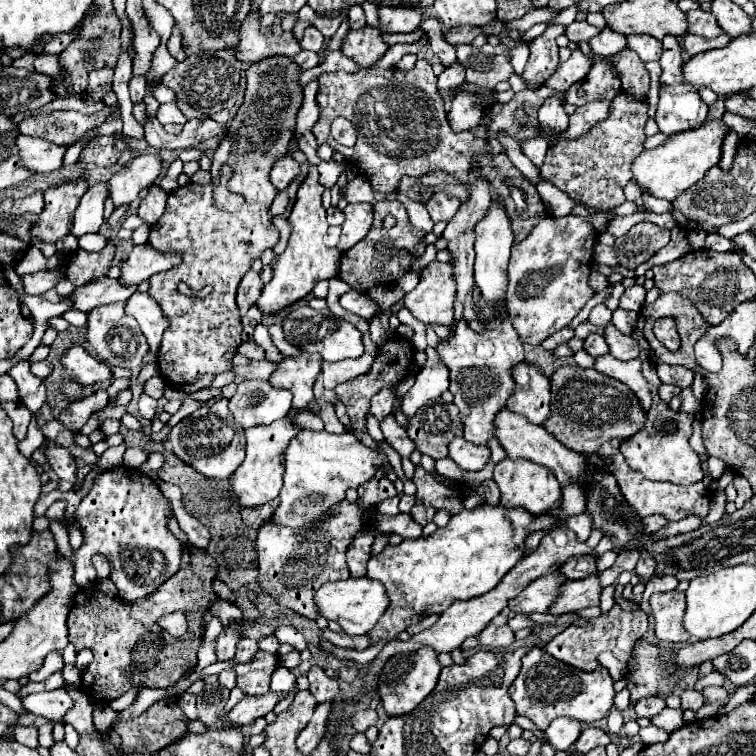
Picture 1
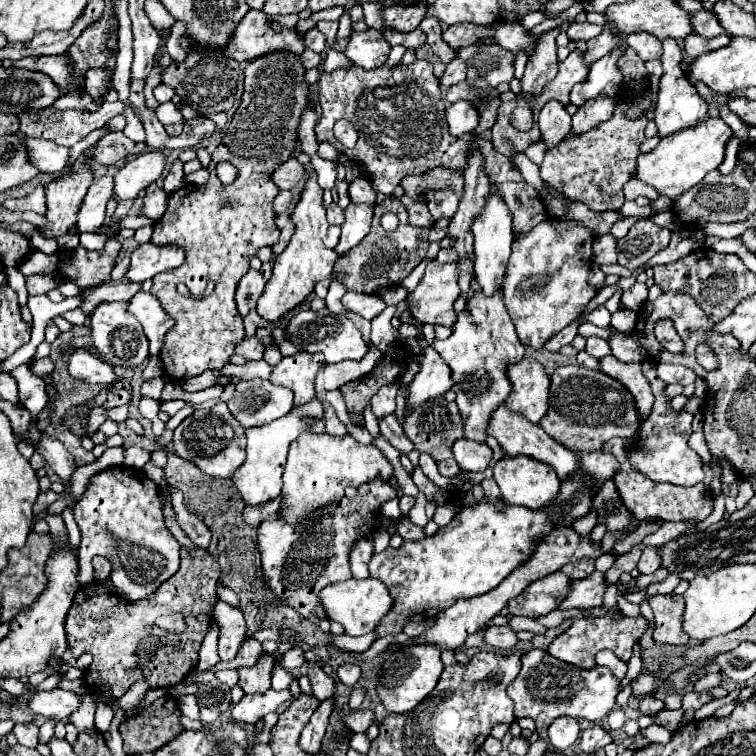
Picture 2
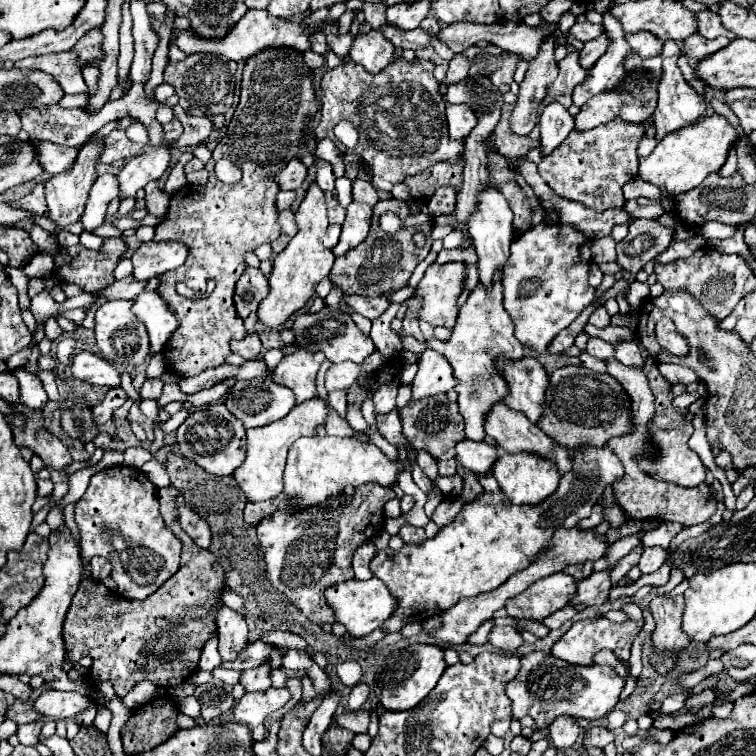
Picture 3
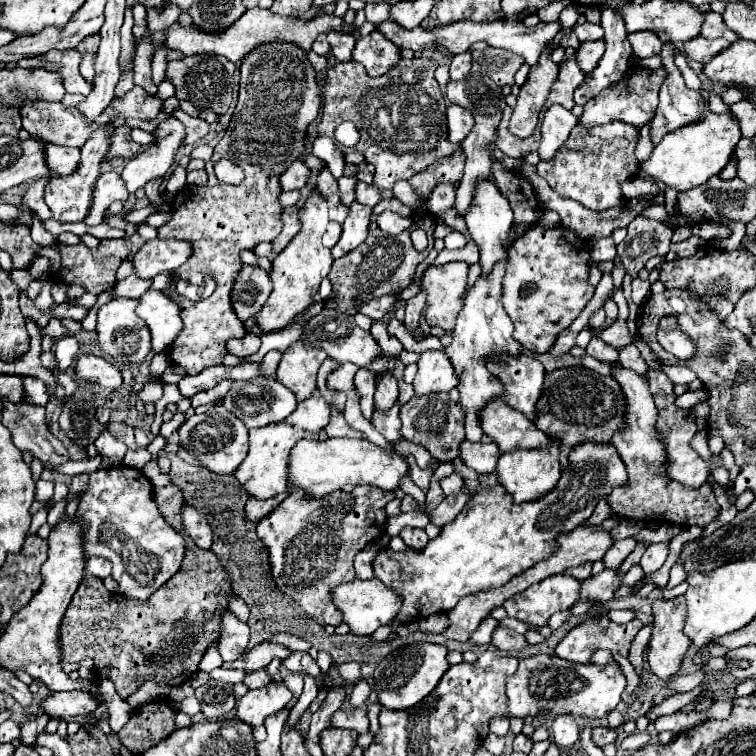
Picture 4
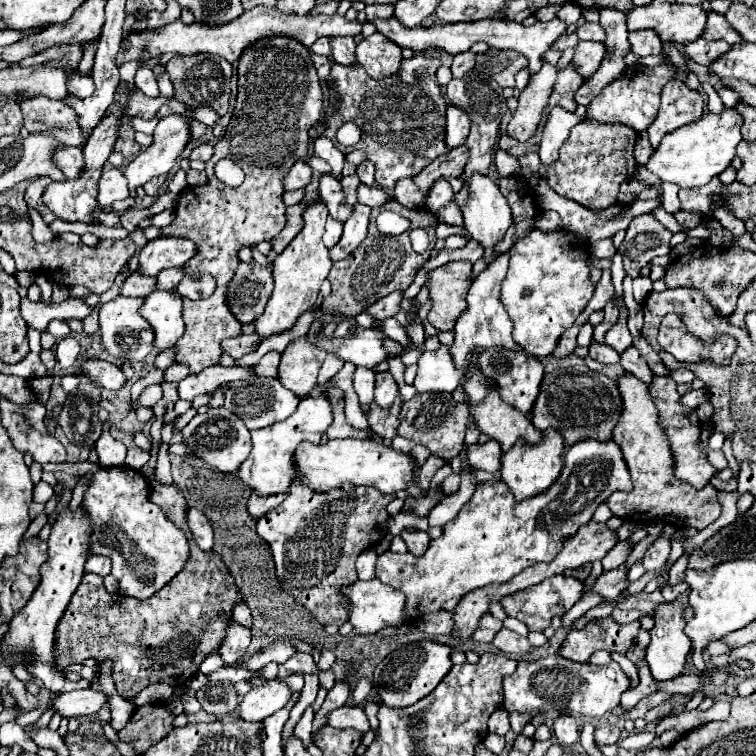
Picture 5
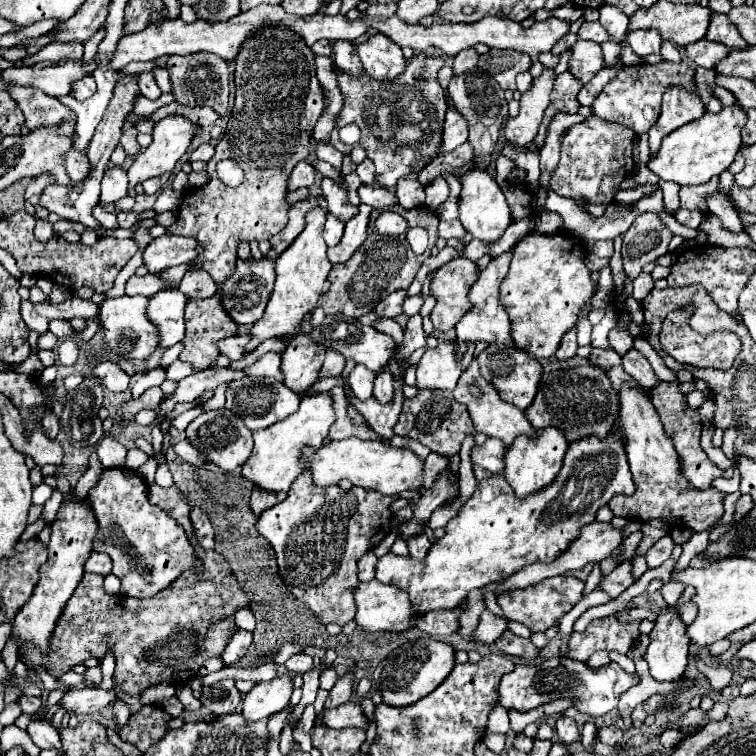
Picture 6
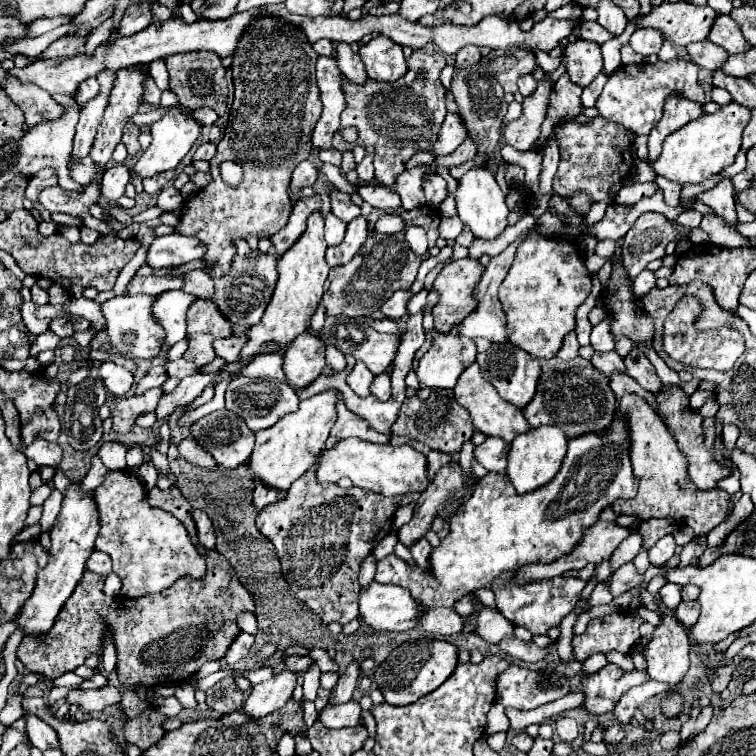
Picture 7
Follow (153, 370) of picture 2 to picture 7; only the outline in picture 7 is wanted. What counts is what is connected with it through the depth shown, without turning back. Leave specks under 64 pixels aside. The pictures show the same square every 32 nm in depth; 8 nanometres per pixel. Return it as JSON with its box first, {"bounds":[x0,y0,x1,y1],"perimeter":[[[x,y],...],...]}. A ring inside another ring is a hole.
{"bounds":[165,337,188,362],"perimeter":[[[186,337],[182,339],[180,342],[177,342],[174,346],[170,348],[170,350],[167,353],[167,358],[165,359],[166,362],[171,362],[174,360],[177,360],[178,358],[181,358],[186,352],[188,348],[188,340],[186,340]]]}

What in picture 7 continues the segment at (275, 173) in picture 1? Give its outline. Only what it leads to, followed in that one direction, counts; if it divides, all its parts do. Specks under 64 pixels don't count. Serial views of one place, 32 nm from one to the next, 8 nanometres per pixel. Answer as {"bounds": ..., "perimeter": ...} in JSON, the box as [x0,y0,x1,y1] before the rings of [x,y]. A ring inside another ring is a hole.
{"bounds":[290,160,318,190],"perimeter":[[[308,160],[300,162],[300,164],[296,166],[296,170],[294,170],[294,174],[292,174],[290,190],[294,190],[294,188],[304,188],[304,186],[312,186],[312,184],[316,182],[316,176],[318,176],[318,168],[316,168],[312,162],[308,162]]]}

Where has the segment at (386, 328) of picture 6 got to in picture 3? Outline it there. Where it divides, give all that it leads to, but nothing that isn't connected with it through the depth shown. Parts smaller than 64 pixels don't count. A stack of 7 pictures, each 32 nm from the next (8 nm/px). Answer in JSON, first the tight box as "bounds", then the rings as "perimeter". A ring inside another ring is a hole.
{"bounds":[391,272,524,442],"perimeter":[[[500,272],[496,274],[496,284],[494,284],[490,294],[484,290],[482,284],[478,284],[478,288],[472,290],[466,304],[460,308],[460,314],[458,314],[456,326],[452,330],[452,336],[446,342],[440,342],[436,338],[419,342],[412,336],[403,336],[401,321],[397,320],[399,319],[392,320],[391,328],[399,335],[404,350],[419,354],[424,352],[426,348],[434,348],[436,352],[440,352],[448,360],[448,364],[454,370],[454,378],[458,382],[454,390],[458,392],[460,414],[464,416],[464,422],[466,422],[466,438],[474,440],[474,442],[482,442],[484,436],[486,436],[486,432],[484,432],[486,414],[490,412],[490,408],[494,404],[498,404],[508,394],[508,382],[496,370],[494,364],[496,364],[498,358],[520,360],[524,356],[524,346],[516,340],[514,324],[512,324],[508,312],[502,306]]]}

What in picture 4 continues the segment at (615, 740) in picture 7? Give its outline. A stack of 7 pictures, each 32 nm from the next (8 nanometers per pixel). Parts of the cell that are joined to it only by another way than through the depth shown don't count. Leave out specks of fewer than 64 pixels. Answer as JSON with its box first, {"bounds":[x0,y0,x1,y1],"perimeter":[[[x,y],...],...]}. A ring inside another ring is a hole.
{"bounds":[592,726,616,748],"perimeter":[[[604,726],[592,728],[592,742],[594,742],[596,746],[602,748],[602,746],[614,742],[614,740],[616,740],[616,730],[612,730],[612,728],[604,728]]]}

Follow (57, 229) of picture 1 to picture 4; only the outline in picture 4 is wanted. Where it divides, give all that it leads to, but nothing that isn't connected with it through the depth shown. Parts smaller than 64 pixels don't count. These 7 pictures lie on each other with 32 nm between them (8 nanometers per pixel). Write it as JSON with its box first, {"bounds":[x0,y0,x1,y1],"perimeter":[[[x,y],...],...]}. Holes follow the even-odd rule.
{"bounds":[44,126,110,224],"perimeter":[[[102,126],[98,128],[90,140],[82,146],[80,150],[80,164],[76,168],[76,172],[72,172],[72,176],[56,176],[56,178],[50,178],[50,182],[46,184],[46,194],[44,194],[44,200],[54,216],[54,220],[66,224],[66,222],[80,222],[84,220],[86,212],[88,212],[88,206],[90,206],[90,198],[92,198],[92,188],[100,176],[100,162],[104,158],[104,154],[108,152],[108,136],[110,132],[106,130],[108,126]]]}

